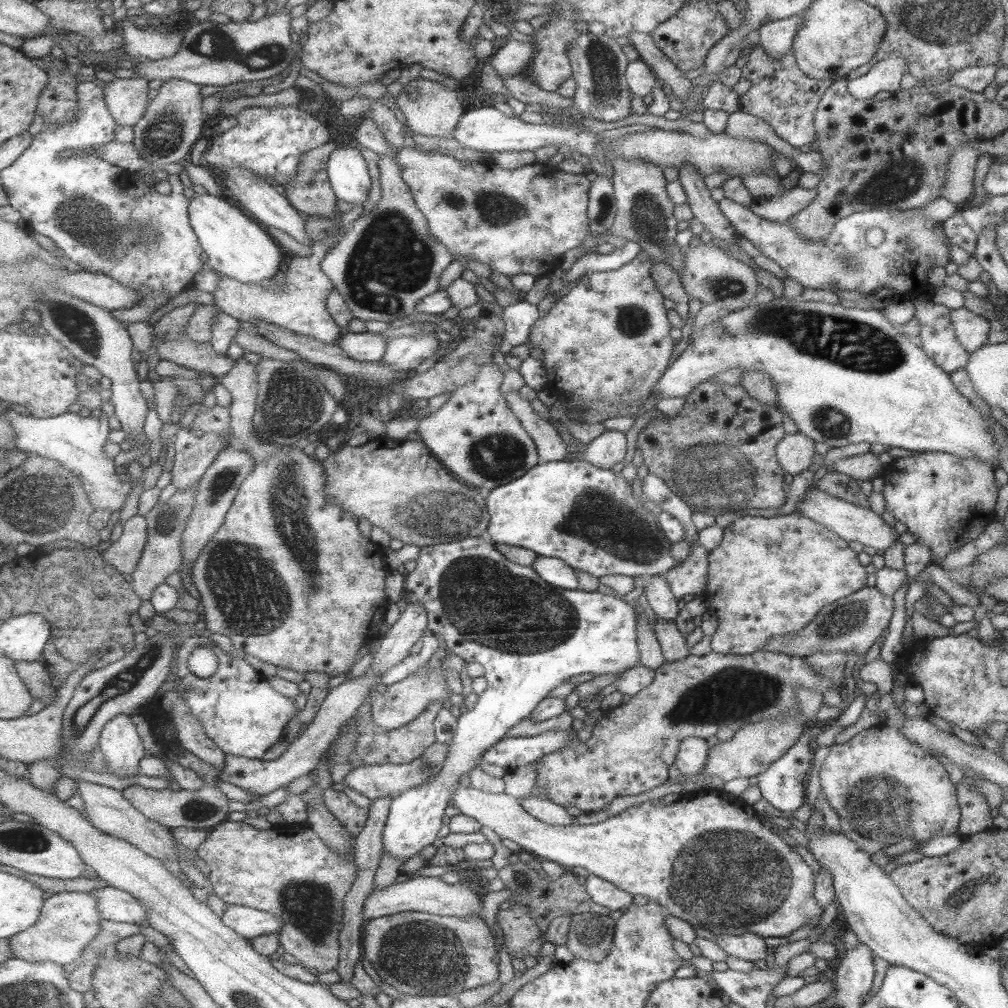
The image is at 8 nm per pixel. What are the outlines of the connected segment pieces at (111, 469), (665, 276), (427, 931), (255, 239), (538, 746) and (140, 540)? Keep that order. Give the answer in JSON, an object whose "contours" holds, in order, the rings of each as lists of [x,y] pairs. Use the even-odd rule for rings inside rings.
{"contours":[[[[12,410],[5,412],[4,417],[8,418],[16,429],[18,435],[16,447],[31,455],[56,459],[62,466],[76,473],[76,476],[84,482],[97,510],[116,512],[126,506],[135,491],[135,484],[121,482],[118,474],[122,469],[116,465],[117,458],[112,459],[104,452],[104,446],[110,440],[110,432],[112,432],[108,414],[98,412],[92,417],[82,418],[74,412],[68,412],[62,416],[40,419]]],[[[653,263],[651,276],[658,290],[675,302],[675,309],[686,322],[688,314],[689,294],[684,290],[679,274],[666,263]]],[[[407,911],[383,916],[368,922],[365,928],[364,946],[366,959],[370,961],[382,980],[402,994],[460,996],[468,989],[494,984],[500,978],[500,952],[496,938],[488,922],[479,915],[450,917],[428,912]]],[[[208,192],[196,194],[191,199],[191,218],[192,225],[199,233],[205,252],[210,256],[208,263],[212,268],[245,283],[264,282],[280,272],[286,250],[280,246],[280,243],[268,231],[268,228],[254,218],[243,206],[229,198]]],[[[573,729],[550,730],[535,736],[508,737],[485,752],[482,766],[498,765],[509,771],[528,766],[545,754],[564,748],[576,733]]],[[[142,514],[128,520],[125,533],[105,552],[104,558],[124,574],[133,575],[144,557],[149,543],[150,525]]]]}

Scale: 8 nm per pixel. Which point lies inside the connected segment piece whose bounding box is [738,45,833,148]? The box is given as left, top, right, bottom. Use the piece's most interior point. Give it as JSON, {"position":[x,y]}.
{"position":[781,94]}

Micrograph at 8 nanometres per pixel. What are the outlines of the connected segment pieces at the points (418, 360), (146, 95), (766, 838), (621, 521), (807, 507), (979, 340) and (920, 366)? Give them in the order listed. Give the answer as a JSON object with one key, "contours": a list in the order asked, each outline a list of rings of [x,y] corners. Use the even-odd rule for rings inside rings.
{"contours":[[[[430,332],[413,337],[393,337],[388,344],[388,352],[383,362],[392,368],[412,373],[420,364],[424,364],[424,360],[440,350],[442,341]]],[[[141,77],[120,78],[105,88],[108,106],[120,125],[136,126],[150,107],[150,81]]],[[[460,783],[459,787],[455,790],[455,798],[452,800],[452,804],[459,808],[462,813],[473,816],[484,826],[493,829],[501,838],[508,838],[517,842],[518,845],[538,858],[554,859],[569,869],[575,866],[582,866],[591,875],[599,876],[615,884],[618,888],[621,888],[632,896],[646,896],[650,901],[660,904],[669,915],[688,922],[694,928],[700,927],[712,931],[714,935],[739,936],[753,933],[764,938],[788,937],[802,926],[813,925],[814,929],[818,926],[824,909],[816,903],[816,898],[814,898],[815,875],[812,873],[812,869],[803,861],[802,856],[796,851],[794,846],[788,845],[777,833],[772,831],[768,826],[764,826],[764,822],[760,819],[760,814],[752,806],[745,803],[740,797],[727,794],[722,787],[704,788],[692,793],[681,794],[680,798],[670,805],[655,805],[658,801],[659,799],[646,801],[640,805],[635,805],[621,811],[619,814],[602,822],[586,825],[559,825],[540,820],[523,805],[520,797],[512,796],[507,792],[486,792],[484,789],[476,788],[472,784],[464,786],[464,784]]],[[[572,458],[568,461],[542,462],[528,475],[504,484],[488,492],[491,509],[491,540],[496,543],[522,546],[538,554],[560,558],[578,571],[588,572],[600,578],[607,574],[639,575],[646,579],[684,564],[672,557],[672,546],[657,525],[657,515],[644,509],[640,500],[633,494],[632,484],[627,483],[621,472],[600,469],[587,461]]],[[[807,490],[804,498],[800,498],[799,504],[796,504],[795,512],[802,516],[807,516],[810,520],[827,526],[832,532],[835,532],[840,538],[852,542],[857,540],[864,547],[869,546],[876,550],[886,551],[899,539],[900,535],[893,526],[888,526],[882,517],[869,508],[864,508],[850,502],[846,502],[830,496],[822,490]]],[[[964,307],[951,309],[949,315],[957,340],[970,354],[986,344],[990,332],[990,323],[986,317]]],[[[775,297],[770,302],[758,303],[753,301],[752,304],[734,309],[726,316],[721,316],[715,321],[710,321],[704,325],[699,331],[692,331],[689,338],[689,345],[678,356],[678,358],[670,364],[660,377],[660,380],[653,388],[656,393],[656,400],[662,398],[677,396],[688,396],[699,384],[708,382],[725,370],[736,368],[739,366],[744,373],[757,370],[758,372],[766,373],[771,381],[774,382],[774,388],[778,392],[777,407],[781,412],[787,414],[794,424],[798,427],[798,433],[808,436],[815,443],[825,443],[830,448],[844,447],[850,444],[858,444],[861,442],[880,443],[890,448],[902,448],[904,450],[914,451],[914,453],[923,452],[944,452],[954,456],[966,456],[968,458],[976,458],[976,460],[984,460],[988,462],[992,468],[1000,468],[1000,447],[996,445],[996,435],[990,429],[990,418],[984,418],[980,415],[980,411],[974,408],[969,400],[960,392],[957,391],[956,385],[951,381],[949,372],[942,370],[928,356],[924,349],[918,344],[916,339],[907,336],[899,327],[892,325],[884,315],[881,306],[876,309],[860,309],[858,307],[846,308],[840,303],[831,304],[823,301],[808,301],[803,298],[788,299],[785,297]]]]}

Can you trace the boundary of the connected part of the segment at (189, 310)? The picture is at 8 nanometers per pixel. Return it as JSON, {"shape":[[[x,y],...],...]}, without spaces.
{"shape":[[[196,302],[176,307],[156,322],[154,327],[155,333],[153,333],[153,348],[150,352],[157,352],[162,360],[178,362],[182,366],[198,371],[208,371],[224,378],[237,365],[239,359],[234,360],[226,354],[216,352],[211,342],[200,342],[187,335],[187,328],[191,318],[196,314],[201,304]]]}

